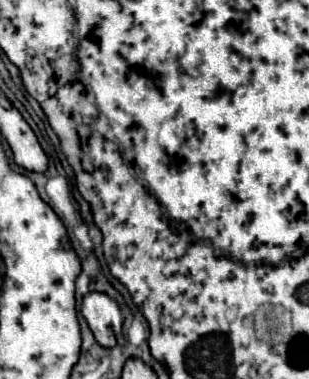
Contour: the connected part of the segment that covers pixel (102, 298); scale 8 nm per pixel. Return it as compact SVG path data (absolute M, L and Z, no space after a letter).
M105 293L85 295L81 313L87 319L89 329L93 331L93 335L101 347L117 345L117 335L121 333L123 315L121 315L117 303L109 295L105 295Z

